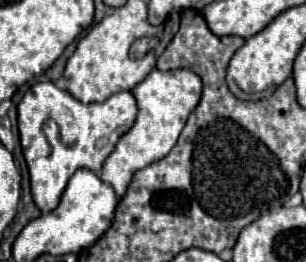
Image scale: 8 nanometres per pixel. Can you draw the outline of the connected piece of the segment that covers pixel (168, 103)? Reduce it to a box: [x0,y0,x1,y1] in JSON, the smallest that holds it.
[100,69,202,197]

